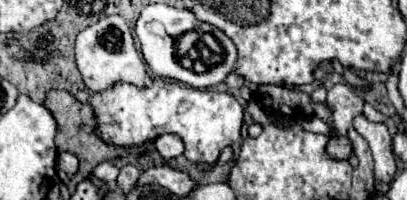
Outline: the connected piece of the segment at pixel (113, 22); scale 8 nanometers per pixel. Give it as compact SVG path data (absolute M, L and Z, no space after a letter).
M105 16L97 24L85 28L77 36L75 58L77 58L77 68L83 76L83 82L91 92L109 90L119 82L129 82L139 88L149 84L147 68L145 68L143 60L139 58L135 44L133 44L131 30L129 30L125 18L121 18L121 16Z

